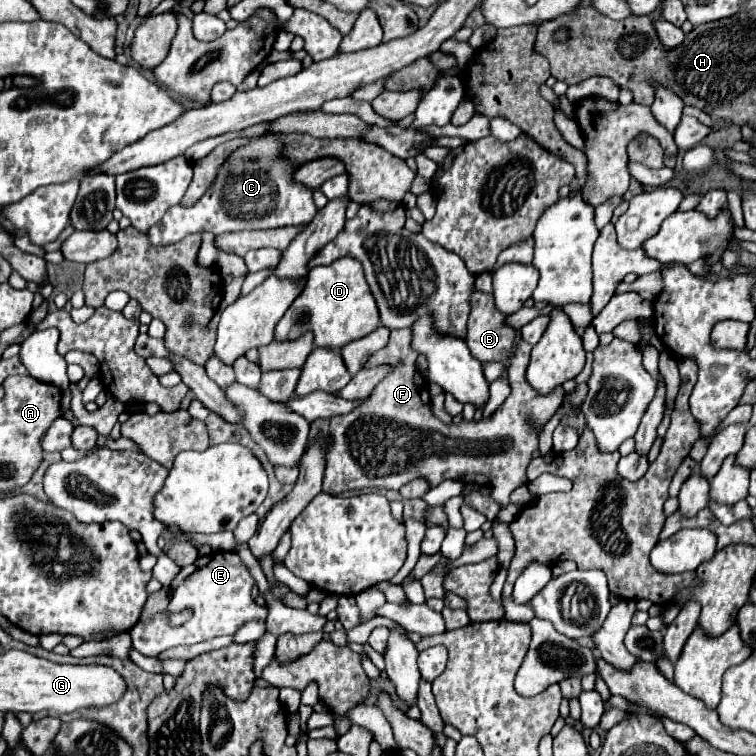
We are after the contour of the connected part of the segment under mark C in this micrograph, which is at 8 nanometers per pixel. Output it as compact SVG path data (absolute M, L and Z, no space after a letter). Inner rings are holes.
M267 133L267 137L237 149L219 169L219 175L211 185L211 189L193 207L175 205L165 213L165 219L161 219L157 225L149 229L151 243L171 245L191 233L203 233L203 231L221 235L221 233L245 231L245 229L307 225L317 213L317 207L313 203L313 193L307 187L291 181L295 167L277 159L277 153L281 149L277 137L281 135ZM253 225L267 225L267 227L253 227Z

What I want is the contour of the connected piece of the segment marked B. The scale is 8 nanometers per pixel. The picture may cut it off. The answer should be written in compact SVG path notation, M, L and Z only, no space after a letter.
M474 288L465 343L471 355L481 363L505 363L509 359L515 331L507 327L505 319L506 316L496 310L493 295L481 293Z

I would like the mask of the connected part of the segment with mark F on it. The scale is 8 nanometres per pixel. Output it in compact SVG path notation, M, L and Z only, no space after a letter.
M395 329L391 331L389 343L375 351L363 367L375 367L375 365L391 365L393 371L389 377L383 377L379 385L373 389L373 393L351 413L347 415L335 415L331 419L319 419L311 423L311 437L307 441L307 449L311 441L325 437L327 439L327 465L322 484L322 490L329 495L339 495L349 489L361 489L361 487L387 487L387 489L401 489L405 483L423 477L429 487L437 487L445 479L455 479L461 483L471 485L487 485L491 487L491 497L497 499L503 507L509 503L509 495L513 489L527 485L527 465L531 461L531 453L537 449L537 431L535 427L543 427L551 415L561 407L561 393L563 389L557 387L551 395L535 395L535 391L529 387L525 379L525 371L529 365L533 345L527 341L519 341L513 361L509 363L509 385L513 385L511 395L505 399L505 403L491 415L491 419L483 419L479 423L461 421L457 425L443 425L433 413L431 413L431 399L427 393L429 383L423 381L421 371L417 369L417 353L411 349L411 329Z

